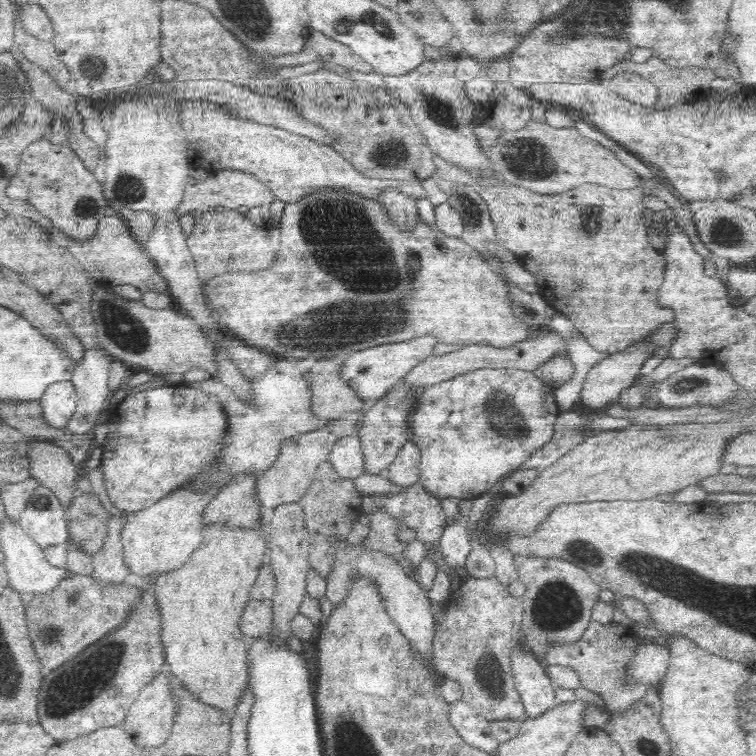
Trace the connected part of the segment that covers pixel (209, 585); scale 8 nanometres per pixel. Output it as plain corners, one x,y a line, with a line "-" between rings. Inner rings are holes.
208,526
202,530
204,546
200,546
190,558
188,564
176,572
158,576
156,580
156,600
162,616
162,642
166,660
172,666
172,674
178,678
176,688
184,686
196,700
214,706
222,712
234,708
242,694
249,688
248,646
244,643
244,634
240,632
242,614
251,599
251,588
262,572
267,561
266,538
268,530
234,530

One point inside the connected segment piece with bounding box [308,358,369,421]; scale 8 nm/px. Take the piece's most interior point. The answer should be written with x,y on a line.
331,397

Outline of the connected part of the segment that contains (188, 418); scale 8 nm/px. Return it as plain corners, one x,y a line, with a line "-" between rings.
179,384
127,396
114,408
107,425
107,439
101,446
101,469
106,492
112,505
128,514
152,507
160,498
182,486
196,484
196,488
204,488
212,474
210,466
224,446
222,438
226,434
228,420
216,396

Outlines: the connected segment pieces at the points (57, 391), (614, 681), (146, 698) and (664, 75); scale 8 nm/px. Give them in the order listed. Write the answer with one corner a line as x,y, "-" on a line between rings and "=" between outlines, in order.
71,381
50,384
40,401
44,420
51,427
64,428
74,415
77,399
77,392
=
590,621
580,640
573,643
552,643
544,657
545,665
573,668
581,680
581,685
603,698
606,712
623,713
640,700
649,687
632,677
624,677
624,670
628,669
628,664
637,654
636,638
632,626
615,622
602,624
=
164,674
140,690
138,700
124,720
126,732
130,732
138,746
162,746
168,740
176,714
172,690
174,688
=
650,58
644,64
632,64
632,62
616,64
604,72
600,72
598,78
606,80
624,70
642,74
646,80
650,80
660,90
660,100
654,104
660,110
671,107
672,104
687,102
688,98
684,98
682,94
692,94
692,92
700,90
702,86
711,84
712,80
717,77
712,69
698,66
670,68
660,58

